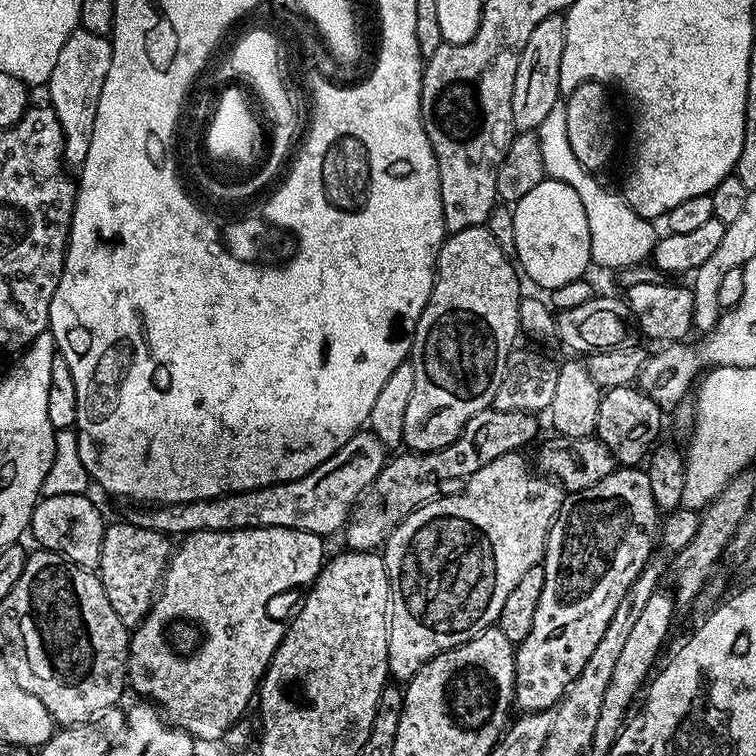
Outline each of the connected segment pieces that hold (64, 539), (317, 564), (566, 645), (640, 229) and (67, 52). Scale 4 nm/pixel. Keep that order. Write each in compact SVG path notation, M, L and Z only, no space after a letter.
M58 494L37 500L36 509L32 511L30 536L40 543L37 545L41 549L56 552L79 568L96 570L100 567L106 519L104 520L99 506L90 497L88 494Z
M243 528L242 530L230 530L229 532L219 532L210 530L209 532L192 532L189 536L183 537L175 545L172 556L168 560L168 569L164 572L163 581L153 599L152 608L148 611L144 621L131 633L128 641L128 679L127 683L137 692L137 697L145 701L151 701L158 706L159 711L167 718L173 727L182 728L190 733L193 739L204 742L221 741L229 726L237 723L244 711L248 708L248 703L253 703L258 692L258 685L264 678L264 671L268 668L273 654L278 650L280 639L284 637L286 627L285 621L275 620L268 613L268 603L275 596L280 596L283 592L288 592L291 588L303 589L311 585L316 575L326 563L324 556L325 537L298 530L297 528Z
M640 466L617 467L615 472L612 472L606 478L602 478L602 482L590 486L590 490L575 493L560 509L559 516L556 517L556 521L548 532L548 544L544 547L542 598L538 598L538 611L534 613L534 626L530 626L530 634L526 634L526 638L516 648L516 698L514 704L517 709L521 708L519 710L521 713L546 712L555 709L557 704L565 699L565 692L582 673L583 666L594 654L595 646L598 645L598 642L603 638L603 634L606 633L606 628L610 624L615 610L618 609L623 595L630 590L631 584L638 578L648 559L657 551L656 535L660 532L660 519L662 519L662 513L656 508L654 495L651 494L650 478L647 471Z
M566 103L556 104L554 110L546 114L538 135L542 142L545 177L566 182L566 186L574 186L578 198L582 198L582 206L586 210L586 222L590 226L592 264L600 268L623 270L645 263L656 250L657 225L638 215L624 201L619 191L611 192L610 189L603 188L596 181L597 177L584 168L582 162L578 162L578 158L574 158L574 150L570 150L570 138L566 138Z
M73 30L58 54L58 62L54 62L54 70L48 79L46 91L52 99L49 100L50 107L54 114L58 114L58 122L62 126L65 165L83 166L86 154L90 154L90 138L94 138L98 98L102 98L102 86L106 82L106 74L110 74L111 61L112 41L109 37Z

